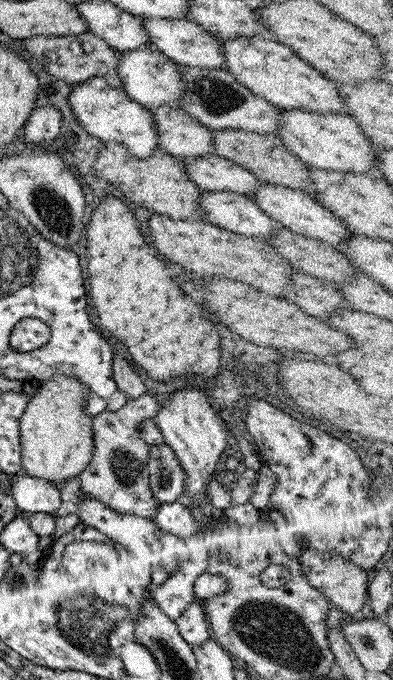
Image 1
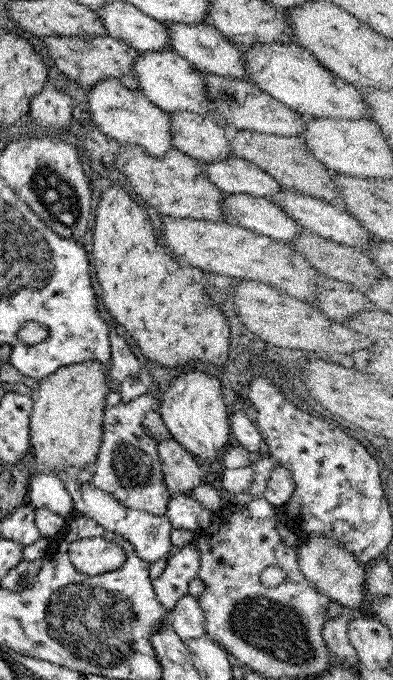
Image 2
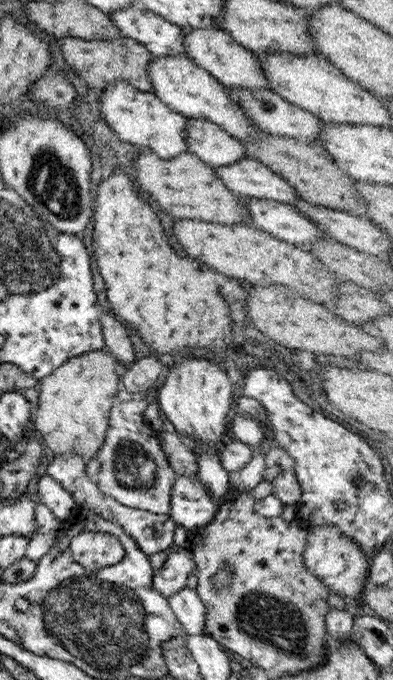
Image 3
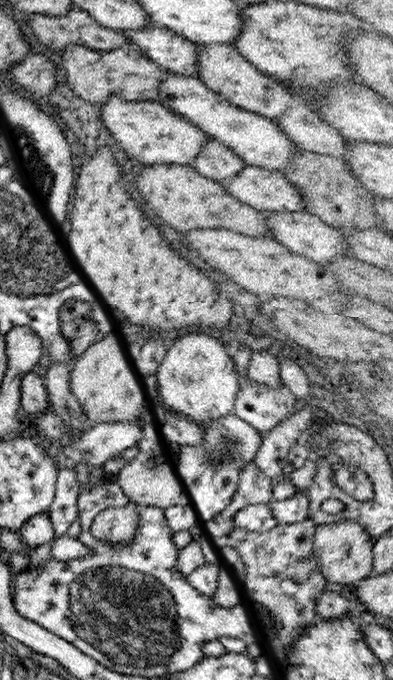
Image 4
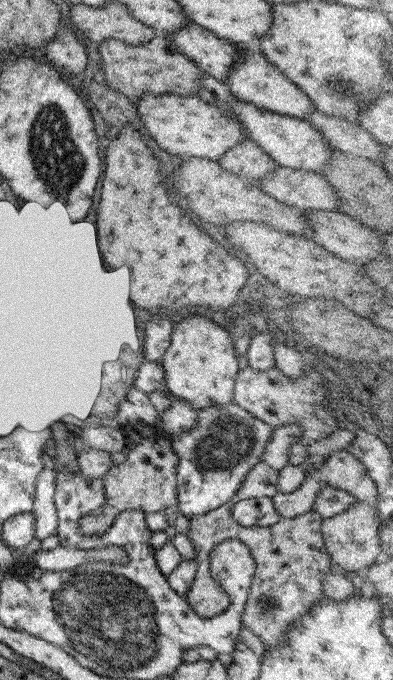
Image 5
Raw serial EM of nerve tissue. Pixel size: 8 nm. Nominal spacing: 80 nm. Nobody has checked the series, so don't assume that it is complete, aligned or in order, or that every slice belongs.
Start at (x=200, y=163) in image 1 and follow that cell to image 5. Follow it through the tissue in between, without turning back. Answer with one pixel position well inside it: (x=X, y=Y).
(x=302, y=190)

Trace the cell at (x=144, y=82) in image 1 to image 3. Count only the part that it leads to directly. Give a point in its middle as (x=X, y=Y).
(x=178, y=82)

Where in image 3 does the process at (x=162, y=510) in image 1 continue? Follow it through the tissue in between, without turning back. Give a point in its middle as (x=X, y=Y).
(x=191, y=508)

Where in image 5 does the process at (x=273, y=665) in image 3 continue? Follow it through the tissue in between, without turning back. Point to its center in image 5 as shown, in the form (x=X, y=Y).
(x=290, y=557)

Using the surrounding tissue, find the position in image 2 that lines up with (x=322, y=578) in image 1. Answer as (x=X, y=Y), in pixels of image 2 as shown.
(x=317, y=579)

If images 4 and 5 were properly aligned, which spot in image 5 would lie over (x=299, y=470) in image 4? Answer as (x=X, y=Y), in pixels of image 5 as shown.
(x=298, y=466)

